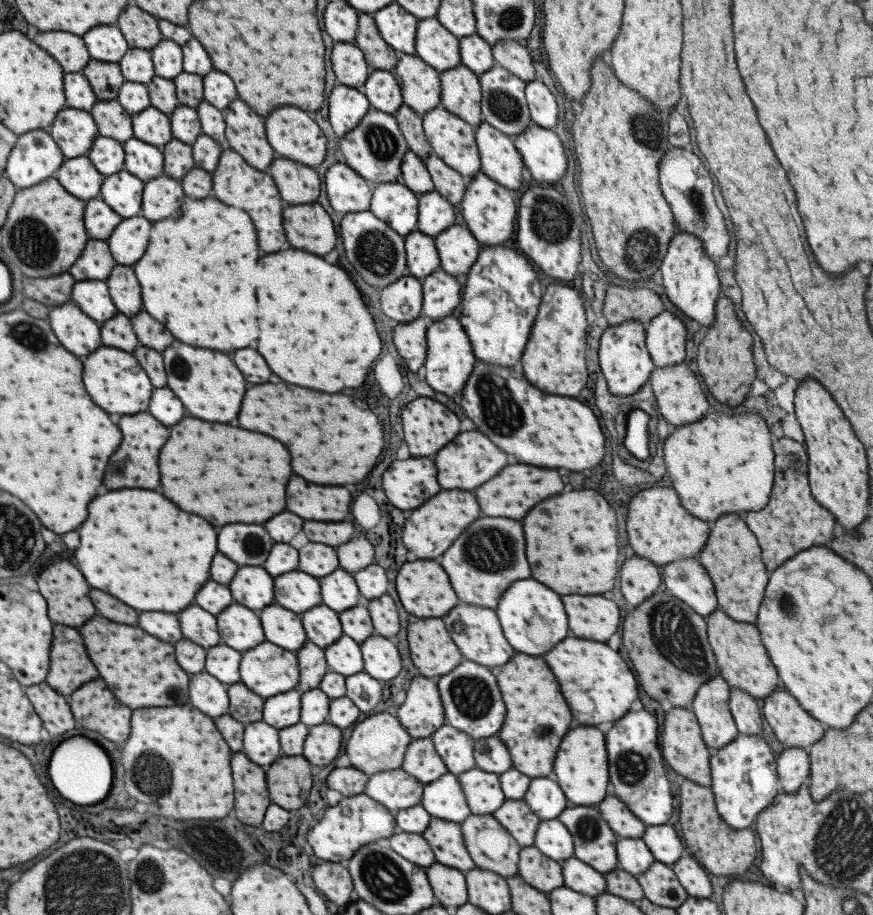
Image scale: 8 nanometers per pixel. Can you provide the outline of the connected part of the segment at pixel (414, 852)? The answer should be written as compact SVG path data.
M395 831L387 841L389 841L389 848L393 852L408 860L411 864L426 868L435 863L434 854L421 835Z

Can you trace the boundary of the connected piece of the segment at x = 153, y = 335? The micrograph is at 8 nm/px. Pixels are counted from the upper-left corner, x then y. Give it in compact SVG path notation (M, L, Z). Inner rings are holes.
M145 312L135 314L131 318L131 326L135 336L137 336L137 340L139 340L139 344L143 344L145 348L157 350L157 352L165 350L171 344L171 340L173 340L169 330L163 324L159 324L157 320L153 320Z

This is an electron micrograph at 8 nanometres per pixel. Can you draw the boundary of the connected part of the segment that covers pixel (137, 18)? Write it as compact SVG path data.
M127 6L117 18L117 26L129 49L150 50L162 39L157 20L135 6Z

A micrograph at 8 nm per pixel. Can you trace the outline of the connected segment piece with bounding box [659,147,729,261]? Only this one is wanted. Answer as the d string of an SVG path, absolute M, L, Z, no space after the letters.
M669 147L659 162L659 188L671 209L676 230L691 233L701 239L705 253L715 261L727 251L729 236L722 214L713 200L709 173L689 148Z

